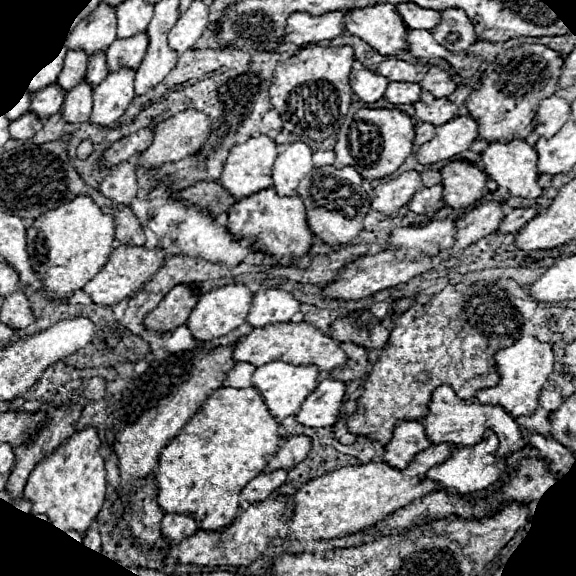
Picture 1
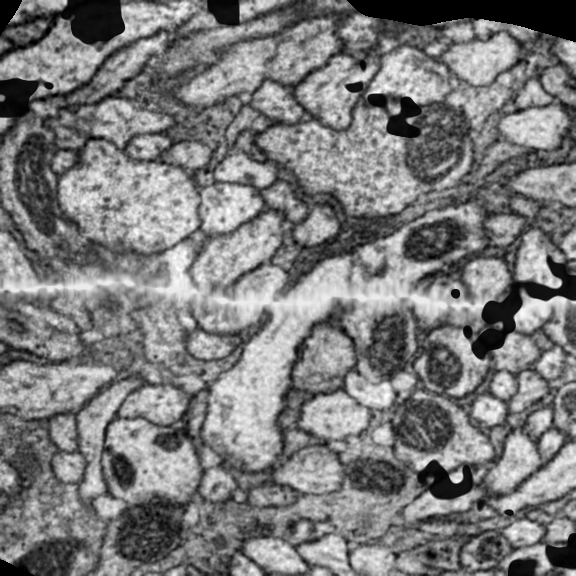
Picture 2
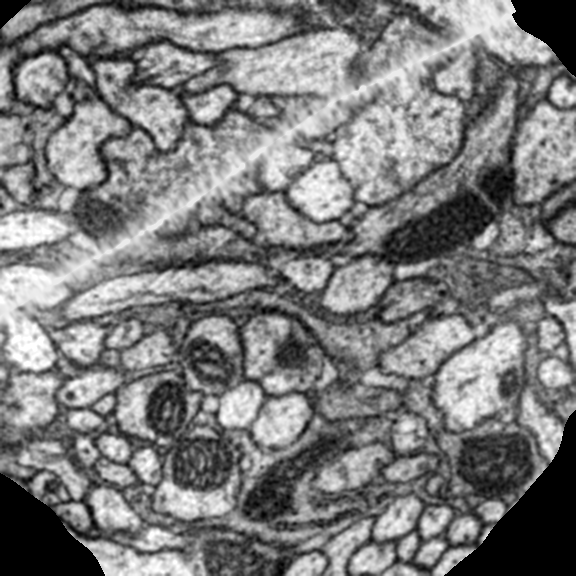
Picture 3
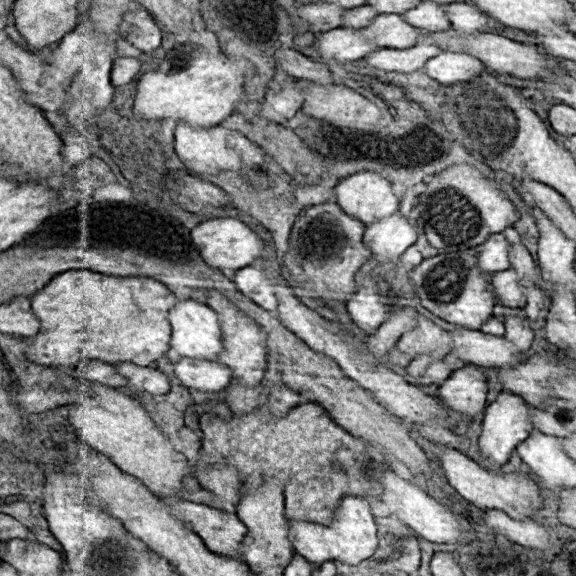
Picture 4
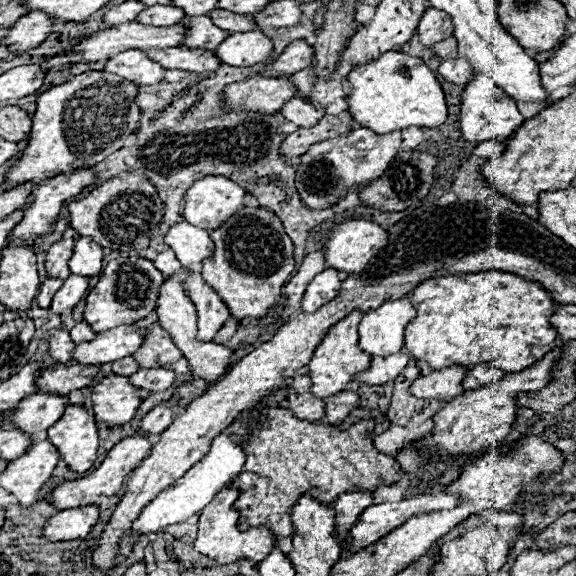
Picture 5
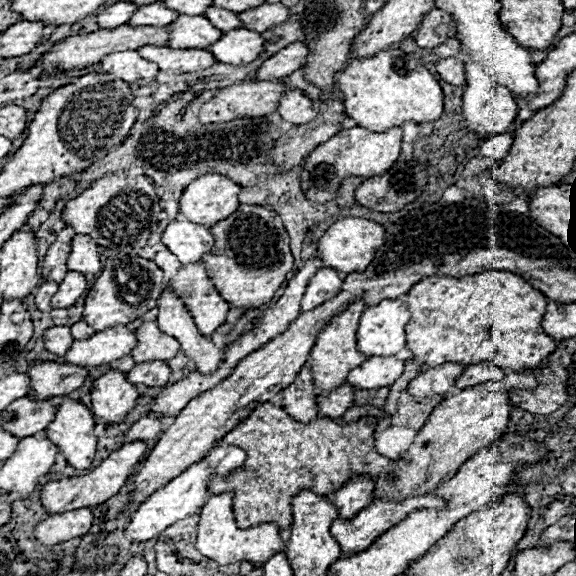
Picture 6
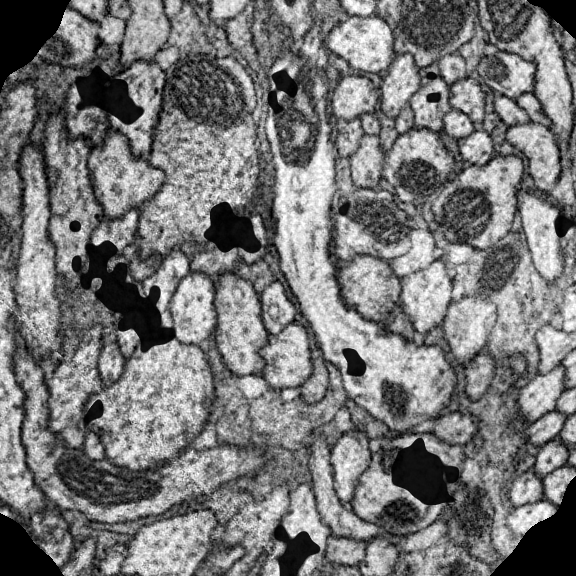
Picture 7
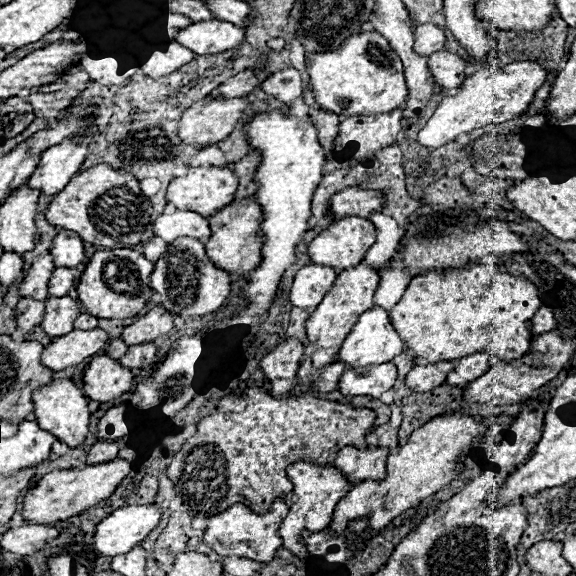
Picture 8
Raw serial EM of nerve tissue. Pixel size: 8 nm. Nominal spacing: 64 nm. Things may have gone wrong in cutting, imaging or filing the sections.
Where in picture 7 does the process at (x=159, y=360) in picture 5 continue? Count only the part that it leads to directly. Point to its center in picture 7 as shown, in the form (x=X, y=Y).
(x=367, y=162)

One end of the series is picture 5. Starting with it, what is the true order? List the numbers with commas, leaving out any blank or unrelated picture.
5, 6, 4, 3, 1, 8, 2, 7

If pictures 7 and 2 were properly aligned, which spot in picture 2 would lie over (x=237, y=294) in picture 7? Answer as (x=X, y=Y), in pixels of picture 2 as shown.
(x=260, y=242)

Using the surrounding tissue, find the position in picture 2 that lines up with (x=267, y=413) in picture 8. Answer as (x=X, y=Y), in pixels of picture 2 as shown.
(x=350, y=180)

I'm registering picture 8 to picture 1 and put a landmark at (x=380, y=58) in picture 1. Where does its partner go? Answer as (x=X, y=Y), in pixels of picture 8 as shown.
(x=43, y=247)

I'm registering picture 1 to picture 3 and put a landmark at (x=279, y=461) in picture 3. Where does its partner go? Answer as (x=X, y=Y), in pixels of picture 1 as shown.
(x=239, y=132)

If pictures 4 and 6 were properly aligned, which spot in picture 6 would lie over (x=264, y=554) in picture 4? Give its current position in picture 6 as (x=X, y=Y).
(x=311, y=554)

